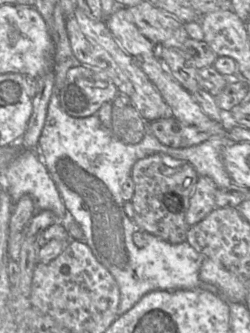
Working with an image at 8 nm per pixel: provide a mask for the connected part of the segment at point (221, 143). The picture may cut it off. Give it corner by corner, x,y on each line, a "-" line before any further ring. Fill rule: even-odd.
96,114
74,119
58,117
59,122
56,122
56,127
51,129
49,126
50,119
48,115
47,125
44,123
35,151
43,160
50,177
60,193
65,208
83,230
84,242
90,247
97,260
115,278
120,290
118,316
130,310
145,294
152,291
200,288
218,294
219,290
216,286
200,280
199,271
205,256
198,253
187,241
172,244
150,233
143,232
146,245
139,248
134,244
132,235
139,229
125,213
122,187
131,175
134,163
139,159
156,153
163,153
175,159
184,160
195,169
199,177
210,177
218,188
228,187
232,180
225,170
222,152
232,142
224,136
215,135
191,147
172,148
162,144
149,130
147,123
146,132
142,140
137,144
127,144
115,137
111,130
104,128

